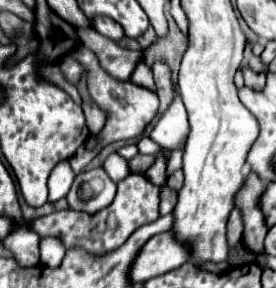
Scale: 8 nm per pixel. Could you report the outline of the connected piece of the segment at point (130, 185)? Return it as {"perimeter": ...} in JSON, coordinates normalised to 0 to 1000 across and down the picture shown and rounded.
{"perimeter":[[[467,608],[453,628],[424,635],[424,677],[409,705],[351,740],[301,740],[301,733],[199,733],[185,747],[134,753],[120,767],[83,767],[98,788],[134,802],[149,823],[207,823],[221,844],[236,844],[236,865],[250,858],[293,858],[322,885],[388,885],[395,872],[417,872],[482,816],[482,802],[525,774],[554,774],[576,753],[576,698],[583,698],[583,656],[576,642],[554,642],[525,608]]]}

